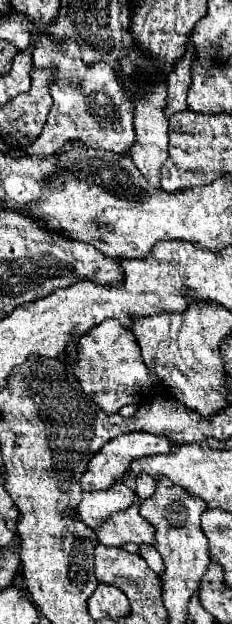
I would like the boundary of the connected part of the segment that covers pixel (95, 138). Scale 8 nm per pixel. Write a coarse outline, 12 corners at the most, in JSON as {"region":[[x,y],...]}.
{"region":[[41,33],[35,69],[51,69],[51,113],[25,151],[67,141],[127,153],[131,101],[107,63],[75,39]]}

